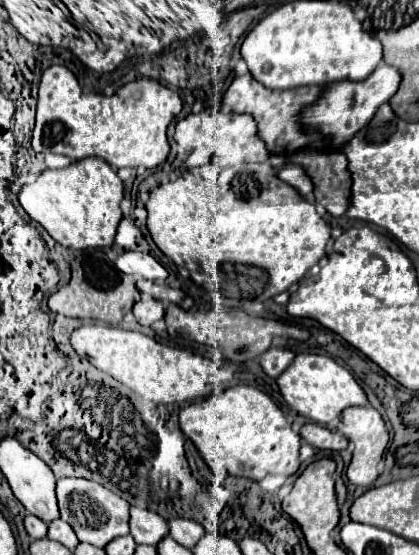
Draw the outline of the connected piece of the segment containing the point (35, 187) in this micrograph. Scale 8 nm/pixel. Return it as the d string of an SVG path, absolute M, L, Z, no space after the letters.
M86 157L70 163L64 169L54 169L54 171L46 169L44 173L40 173L40 177L34 183L22 187L18 199L24 211L30 215L30 219L40 223L56 243L68 249L90 249L90 247L110 247L114 243L116 227L122 219L122 209L120 209L122 197L124 197L124 185L116 175L116 171L104 159Z

